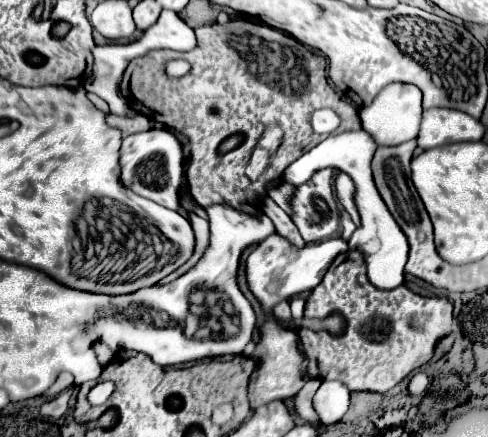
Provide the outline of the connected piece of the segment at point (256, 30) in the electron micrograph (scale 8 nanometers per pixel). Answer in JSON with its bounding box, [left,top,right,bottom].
[124,17,360,215]

